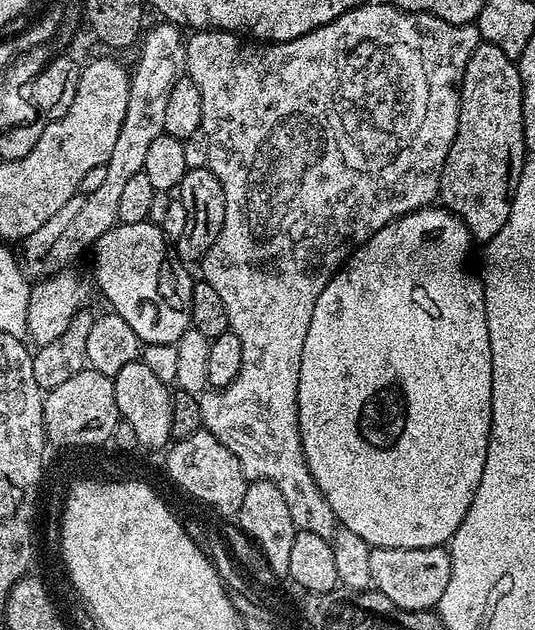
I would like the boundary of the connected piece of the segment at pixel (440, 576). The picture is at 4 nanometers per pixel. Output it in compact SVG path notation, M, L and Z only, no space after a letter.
M373 547L370 553L370 577L372 587L382 592L394 605L407 611L432 611L446 593L446 584L450 581L450 553L448 547Z

